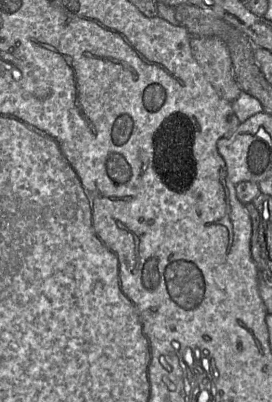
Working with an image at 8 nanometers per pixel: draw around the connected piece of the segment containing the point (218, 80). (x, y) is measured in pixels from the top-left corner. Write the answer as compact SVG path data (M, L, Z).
M192 37L190 47L194 59L206 79L225 100L233 102L242 92L233 76L227 45L218 37Z

